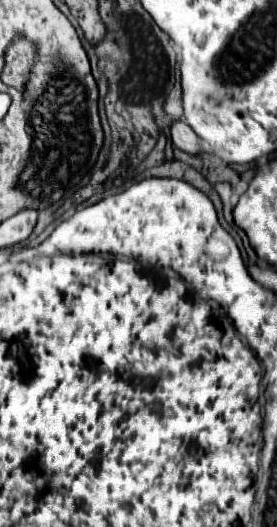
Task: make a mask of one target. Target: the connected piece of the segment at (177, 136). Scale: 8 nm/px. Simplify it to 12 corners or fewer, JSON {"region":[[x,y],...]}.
{"region":[[172,123],[172,143],[190,155],[202,153],[190,125]]}

